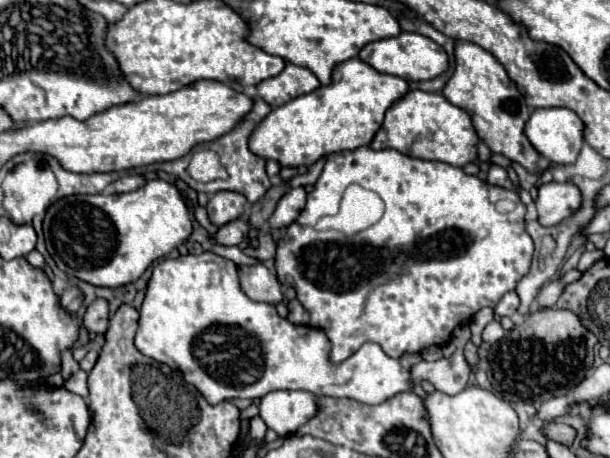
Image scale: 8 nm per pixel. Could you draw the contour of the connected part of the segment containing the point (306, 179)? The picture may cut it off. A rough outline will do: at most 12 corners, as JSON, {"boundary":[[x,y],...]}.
{"boundary":[[325,159],[317,161],[307,173],[289,179],[289,187],[305,187],[317,181]]}

